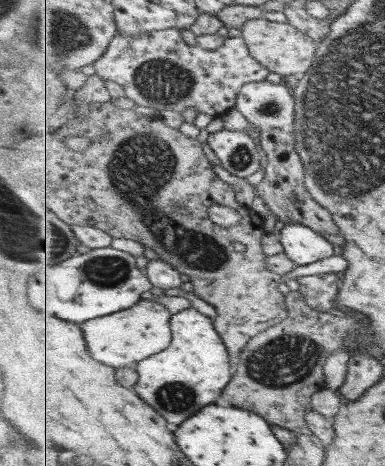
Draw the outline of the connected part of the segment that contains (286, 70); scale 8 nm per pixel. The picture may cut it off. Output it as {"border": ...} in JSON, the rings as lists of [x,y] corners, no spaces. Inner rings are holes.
{"border":[[[264,17],[247,21],[241,30],[241,36],[246,39],[250,54],[267,66],[270,71],[286,76],[300,77],[304,72],[310,72],[318,58],[320,42],[314,42],[307,34],[303,34],[285,22],[271,22]]]}

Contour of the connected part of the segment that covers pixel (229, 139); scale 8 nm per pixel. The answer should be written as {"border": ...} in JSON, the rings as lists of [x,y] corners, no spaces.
{"border":[[[225,129],[209,134],[207,143],[219,158],[222,168],[235,176],[247,178],[264,165],[263,153],[258,145],[256,134]]]}

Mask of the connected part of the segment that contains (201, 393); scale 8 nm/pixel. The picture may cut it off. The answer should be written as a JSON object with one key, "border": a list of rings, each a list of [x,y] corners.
{"border":[[[191,306],[175,313],[171,322],[173,322],[171,326],[173,326],[175,338],[172,338],[172,343],[163,354],[155,354],[155,356],[139,362],[139,366],[137,366],[139,382],[137,382],[135,390],[139,390],[139,394],[143,394],[143,398],[147,398],[147,402],[151,402],[151,406],[155,406],[155,410],[159,410],[159,414],[167,414],[169,422],[183,424],[189,416],[199,412],[203,406],[213,404],[221,396],[223,388],[233,380],[231,378],[231,354],[210,315],[203,314],[195,307]]]}

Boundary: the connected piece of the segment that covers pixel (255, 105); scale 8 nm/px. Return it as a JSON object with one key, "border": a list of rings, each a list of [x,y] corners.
{"border":[[[250,82],[238,94],[235,108],[260,129],[258,133],[275,128],[291,131],[296,119],[295,98],[293,87],[285,83]]]}

